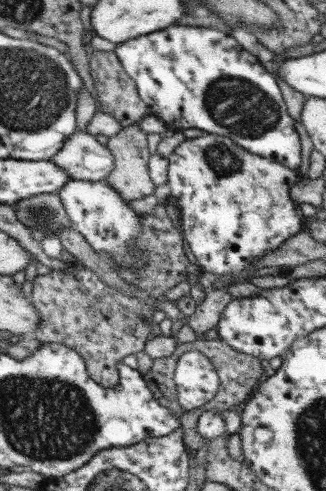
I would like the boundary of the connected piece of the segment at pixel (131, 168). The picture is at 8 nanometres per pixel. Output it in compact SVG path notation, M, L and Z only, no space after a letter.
M138 123L120 129L118 134L109 137L106 144L110 153L114 156L114 168L104 179L106 183L118 191L126 201L138 200L153 194L156 185L149 175L149 149L146 141L146 133L141 130Z

